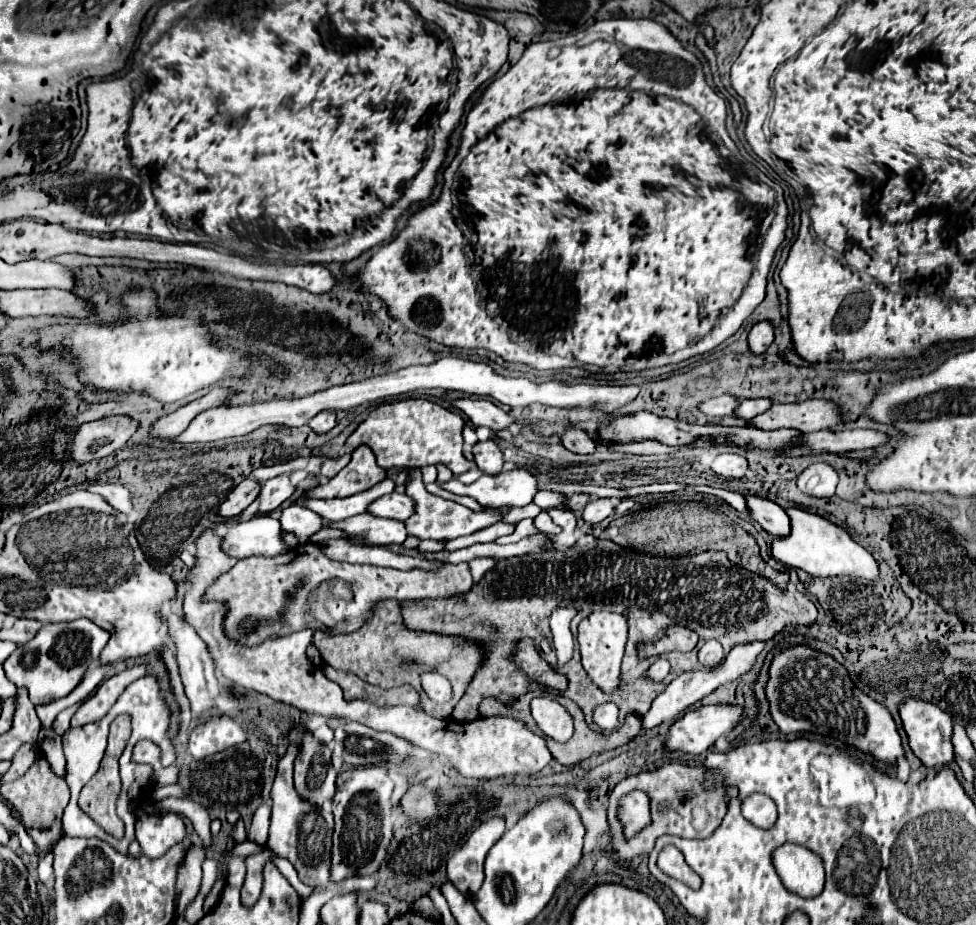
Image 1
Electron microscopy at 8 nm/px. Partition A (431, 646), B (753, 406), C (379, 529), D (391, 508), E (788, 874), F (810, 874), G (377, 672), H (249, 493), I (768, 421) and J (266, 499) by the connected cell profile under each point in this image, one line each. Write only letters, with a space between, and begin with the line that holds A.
A G
B
C
D
E F
H
I
J

